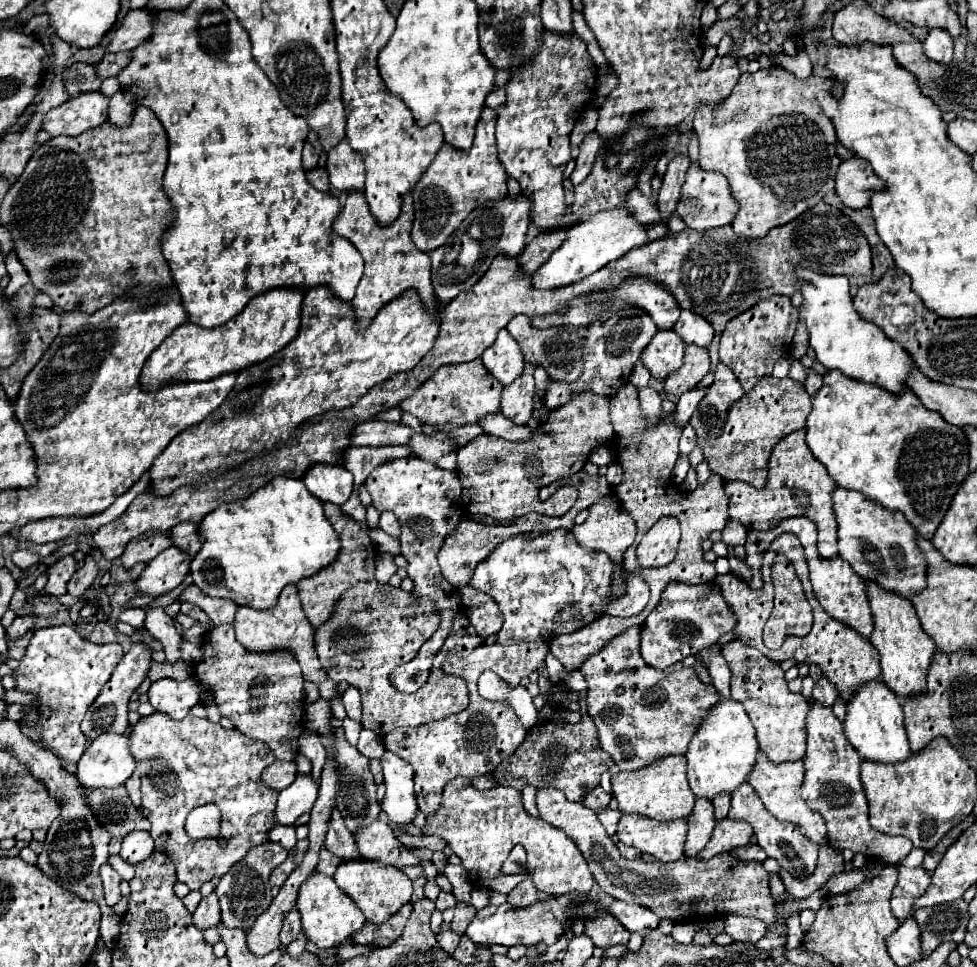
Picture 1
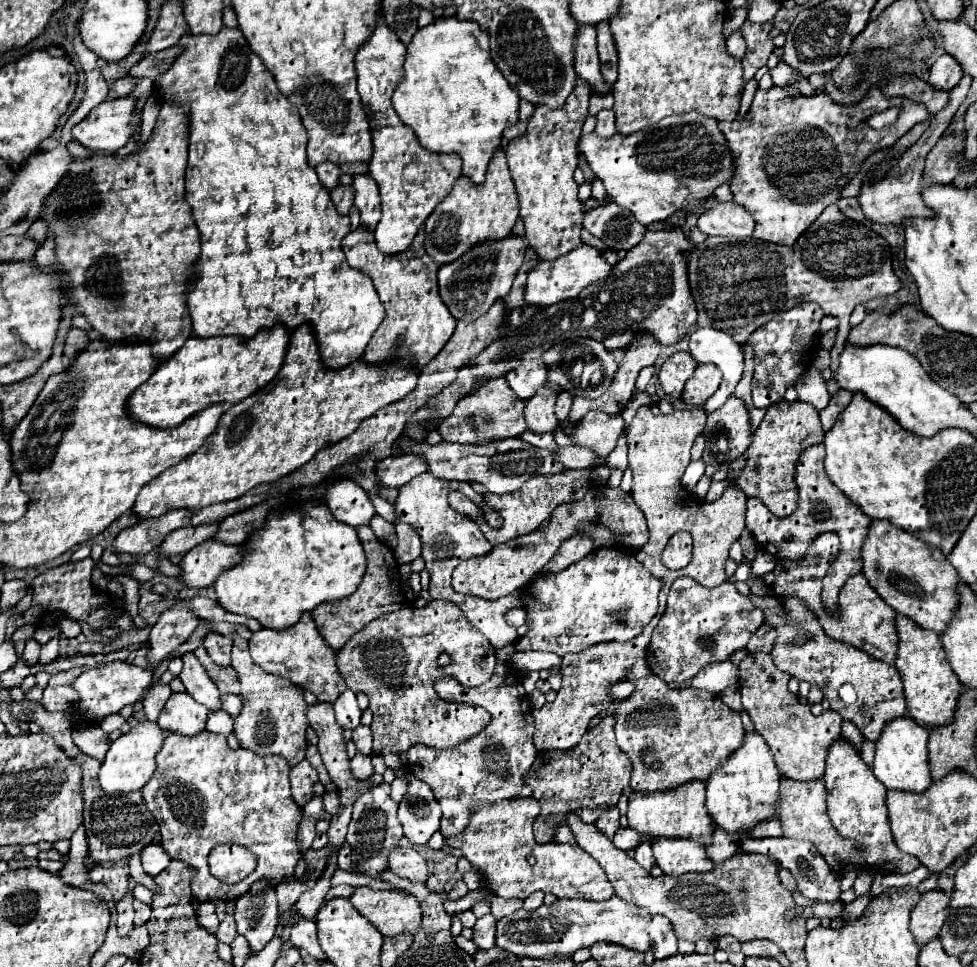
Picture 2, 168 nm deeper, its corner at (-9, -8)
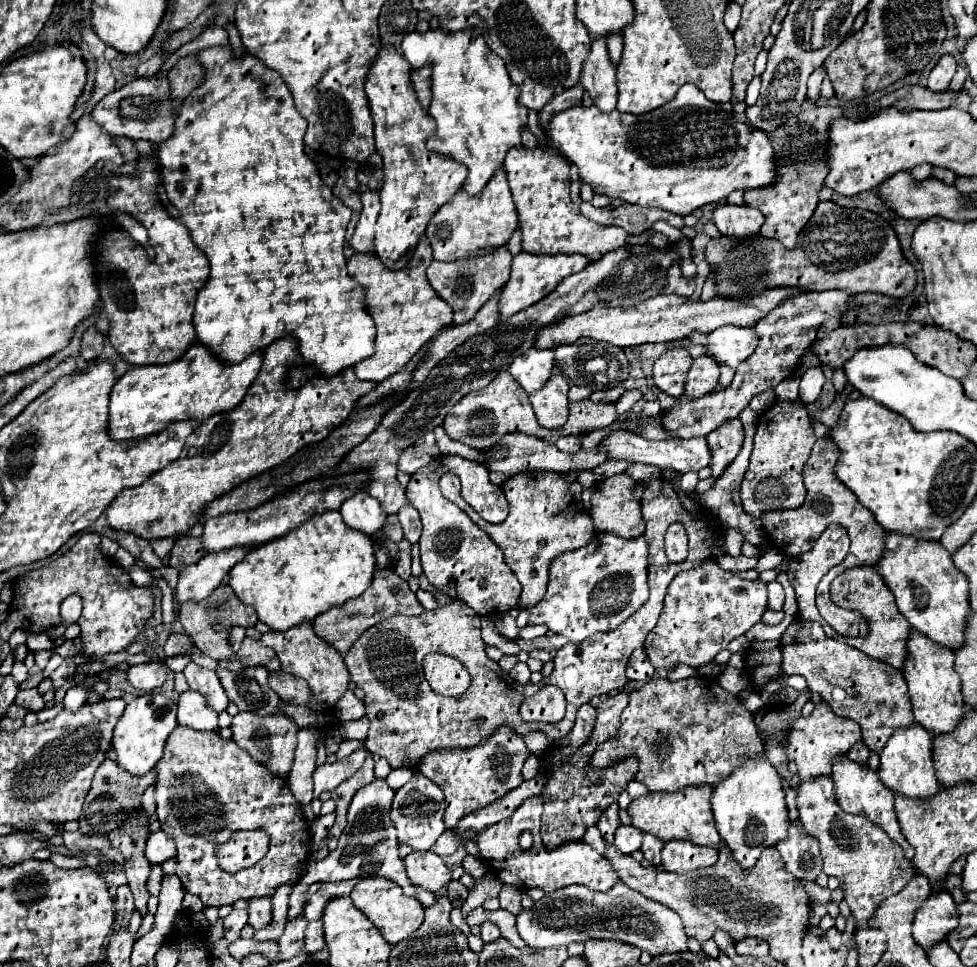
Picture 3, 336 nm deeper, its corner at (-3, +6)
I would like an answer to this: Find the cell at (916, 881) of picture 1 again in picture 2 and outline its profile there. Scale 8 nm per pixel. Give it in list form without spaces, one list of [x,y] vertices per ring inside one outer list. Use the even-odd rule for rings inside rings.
[[[928,890],[922,894],[920,902],[912,908],[910,930],[918,944],[934,940],[946,920],[950,896],[942,890]]]

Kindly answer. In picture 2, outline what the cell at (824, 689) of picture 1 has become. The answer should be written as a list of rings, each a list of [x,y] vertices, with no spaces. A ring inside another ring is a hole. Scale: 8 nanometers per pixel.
[[[844,720],[842,724],[842,730],[844,730],[844,736],[856,746],[856,750],[860,750],[860,742],[862,742],[862,732],[850,722],[850,720]]]

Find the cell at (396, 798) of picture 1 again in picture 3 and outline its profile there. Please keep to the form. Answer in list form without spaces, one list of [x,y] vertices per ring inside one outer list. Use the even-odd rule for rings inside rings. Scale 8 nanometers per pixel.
[[[414,776],[400,790],[396,790],[392,810],[390,810],[392,824],[398,830],[398,842],[406,844],[418,852],[430,850],[434,846],[434,842],[440,838],[440,834],[446,830],[444,820],[442,820],[444,810],[446,810],[446,804],[444,804],[442,790],[426,776]]]

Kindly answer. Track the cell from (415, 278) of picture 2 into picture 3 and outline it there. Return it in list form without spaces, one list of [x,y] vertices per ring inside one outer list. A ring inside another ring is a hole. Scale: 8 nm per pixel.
[[[426,236],[414,250],[414,256],[408,266],[402,270],[386,268],[374,254],[354,254],[348,262],[350,276],[362,286],[366,294],[366,310],[376,324],[376,354],[358,362],[354,372],[362,380],[382,382],[384,378],[396,374],[404,368],[412,356],[436,338],[444,328],[452,326],[452,308],[432,292],[432,286],[426,278],[426,268],[432,262],[432,248]]]

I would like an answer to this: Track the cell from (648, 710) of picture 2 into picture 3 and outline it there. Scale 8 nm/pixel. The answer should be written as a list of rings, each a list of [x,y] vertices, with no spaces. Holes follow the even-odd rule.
[[[692,676],[676,682],[654,678],[630,694],[630,704],[622,712],[620,732],[594,750],[590,766],[594,770],[602,770],[620,762],[622,758],[634,756],[640,762],[640,770],[636,774],[638,782],[646,784],[652,792],[678,792],[688,786],[716,786],[720,780],[730,776],[730,772],[734,772],[742,758],[758,758],[762,754],[764,744],[758,736],[752,714],[738,700],[738,696],[726,692],[716,678]]]

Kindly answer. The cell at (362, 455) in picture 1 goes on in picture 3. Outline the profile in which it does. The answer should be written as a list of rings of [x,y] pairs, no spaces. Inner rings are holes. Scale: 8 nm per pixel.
[[[430,432],[426,444],[410,446],[410,448],[406,448],[406,450],[400,454],[398,470],[400,470],[400,472],[406,472],[406,474],[414,474],[418,468],[426,466],[426,464],[428,464],[430,460],[434,460],[436,456],[440,456],[440,450],[438,450],[434,432]]]

